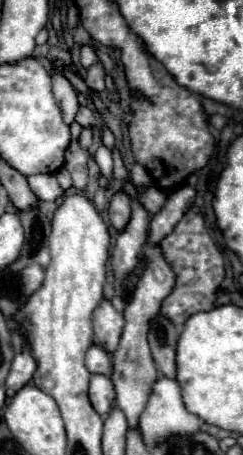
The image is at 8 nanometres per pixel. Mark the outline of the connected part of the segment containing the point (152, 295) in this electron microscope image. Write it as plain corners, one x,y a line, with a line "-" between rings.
143,247
143,257
147,261
145,273
139,277
135,291
125,307
125,327
123,335
117,347
117,353
113,353
113,375
111,381
117,391
117,407
125,413
129,427
137,427
139,415
149,399
151,385
157,381
157,369
147,345
147,331
149,331
149,321
159,313
161,301
171,293
175,285
175,273
171,267
165,263
161,249
159,247

